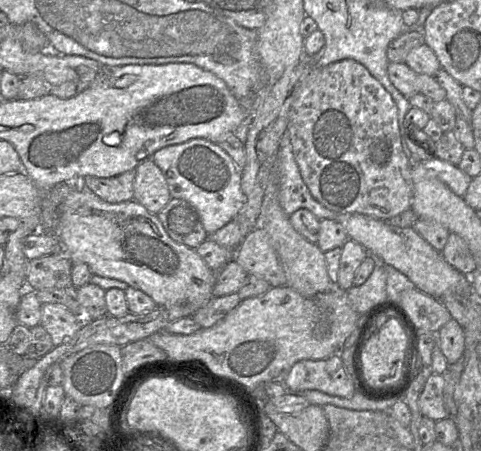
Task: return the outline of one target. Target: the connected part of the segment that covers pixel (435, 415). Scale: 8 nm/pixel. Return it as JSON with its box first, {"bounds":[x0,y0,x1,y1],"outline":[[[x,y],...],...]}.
{"bounds":[418,373,449,421],"outline":[[[432,373],[429,376],[418,400],[422,416],[428,417],[434,421],[449,417],[443,399],[445,384],[445,375]]]}

